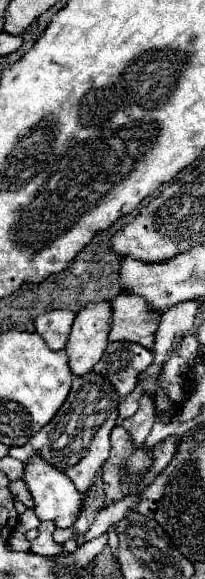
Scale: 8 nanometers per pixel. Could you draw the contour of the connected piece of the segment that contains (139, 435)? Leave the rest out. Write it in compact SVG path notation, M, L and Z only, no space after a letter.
M146 392L146 394L142 394L142 398L140 398L140 408L138 408L138 412L136 412L134 416L130 416L130 418L118 418L117 425L126 428L126 430L132 434L132 438L134 438L136 444L142 444L142 442L146 440L146 436L150 434L154 422L156 422L154 396L150 396L150 394Z

